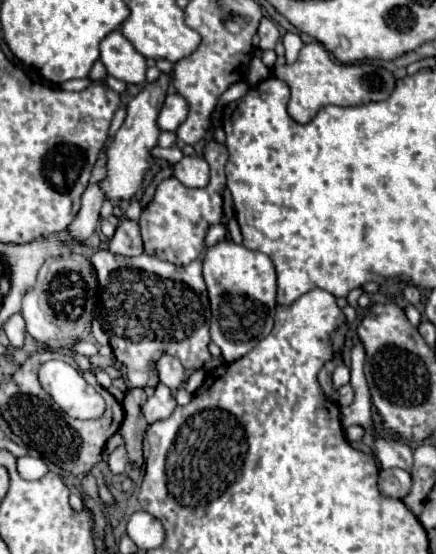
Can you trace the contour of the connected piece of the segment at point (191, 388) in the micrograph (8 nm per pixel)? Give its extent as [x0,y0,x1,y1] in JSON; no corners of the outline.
[186,368,206,392]

